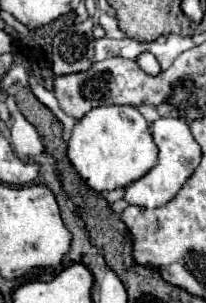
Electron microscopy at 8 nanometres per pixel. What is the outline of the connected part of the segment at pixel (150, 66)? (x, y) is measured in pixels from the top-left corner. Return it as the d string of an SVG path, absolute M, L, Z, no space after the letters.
M144 52L136 62L138 62L138 66L140 66L146 74L150 74L150 76L158 76L158 74L162 72L162 68L160 68L158 60L156 60L150 52Z

